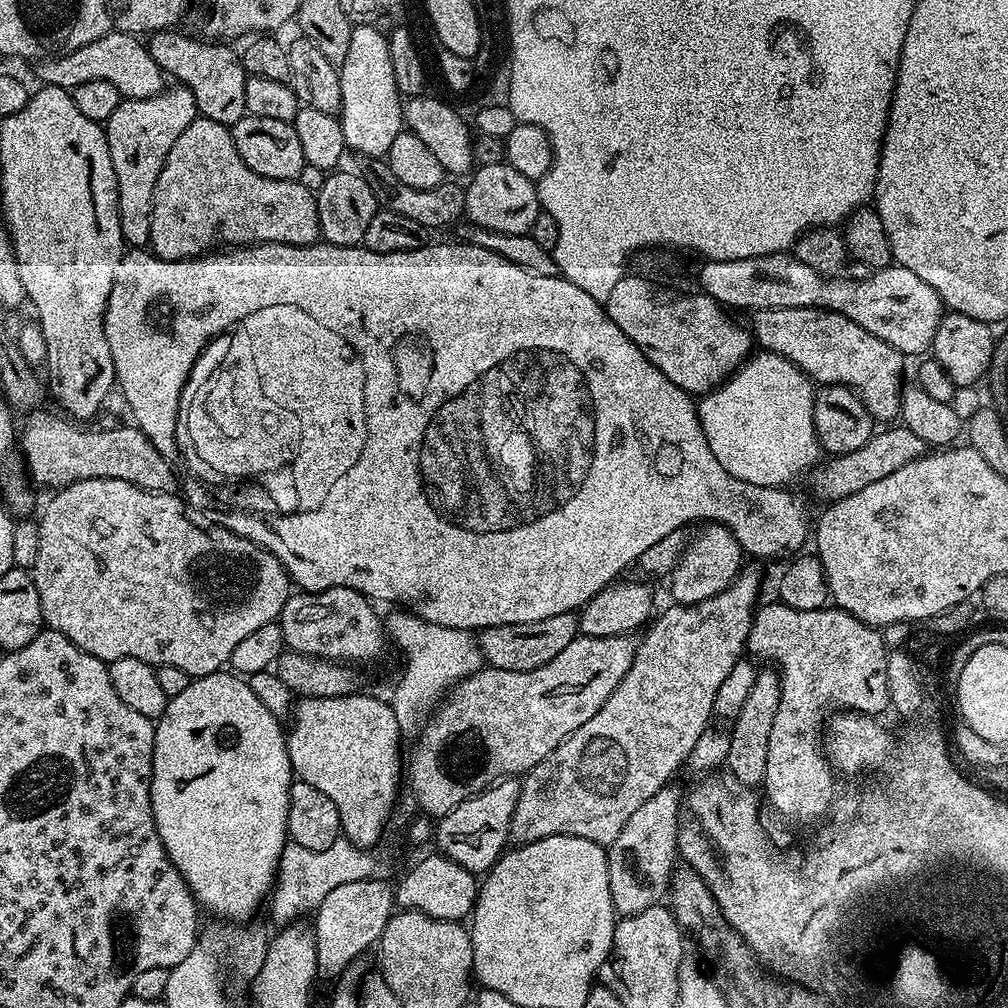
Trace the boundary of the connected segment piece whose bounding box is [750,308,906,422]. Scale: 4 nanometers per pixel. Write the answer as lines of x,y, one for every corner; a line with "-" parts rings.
757,308
751,316
752,339
763,351
785,356
817,385
844,384
853,388
873,421
892,422
899,417
906,357
894,346
874,338
842,313
822,308

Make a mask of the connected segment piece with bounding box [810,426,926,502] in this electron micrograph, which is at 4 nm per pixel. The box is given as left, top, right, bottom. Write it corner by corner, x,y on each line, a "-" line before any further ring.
896,426
885,427
888,428
885,432
873,431
866,446
858,446
858,450
845,456
825,459
819,466
811,469
812,488
824,499
824,502
835,502
843,496
858,494
858,490
870,486
870,482
879,482
881,478
894,474
894,470
906,466
906,462
914,462
920,456
925,455
926,446
922,438
914,434
914,430
903,426
892,427

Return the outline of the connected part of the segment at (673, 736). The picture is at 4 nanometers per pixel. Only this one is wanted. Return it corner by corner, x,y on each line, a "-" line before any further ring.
741,567
737,571
736,577
729,584
725,584
722,591
714,594
714,598
706,598
697,604
673,603
672,608
666,609
660,617
657,615
651,621
650,627
643,633
643,635
645,634
644,640
642,636
642,639
637,643
634,662
630,662
630,670
626,670
626,678
622,678
622,682
618,682
618,690
614,690
614,694
610,694
610,698
606,698
606,706
602,706
602,710
598,710
598,714
594,714
594,718
590,718
590,722
586,722
586,726
578,726
578,730
574,730
574,734
567,736
541,764
523,777
518,806
514,806
514,818
510,822
510,840
513,845
519,846
538,842
542,838
550,838
551,836
577,836
578,838
586,838
590,842
598,842
605,846
610,845
614,842
614,838
618,838
618,834
622,834
622,826
626,826
626,821
633,816
634,810
638,810
638,806
642,806
642,802
654,798
654,794
658,794
658,790
669,787
671,780
668,779
683,764
689,763
698,738
702,738
702,734
709,731
708,719
713,719
712,707
714,706
715,694
718,693
718,688
722,686
723,679
726,678
726,674
729,674
730,670
733,670
734,664
745,655
754,609
761,599
759,596
759,570

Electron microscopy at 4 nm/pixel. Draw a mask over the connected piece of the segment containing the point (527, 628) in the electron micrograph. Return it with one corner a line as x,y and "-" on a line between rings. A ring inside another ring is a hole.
576,612
554,614
554,618
542,618
539,622
522,622
521,624
507,624
506,626
490,626
479,633
478,643
483,656
483,663
489,668
506,670
507,672
525,672
538,670
538,666
546,666
550,658
558,658
561,650
566,650
570,642
578,634
578,616

